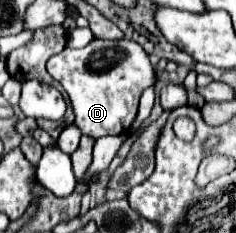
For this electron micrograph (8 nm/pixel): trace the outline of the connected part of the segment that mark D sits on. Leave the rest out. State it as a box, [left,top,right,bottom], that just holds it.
[47,40,157,138]

